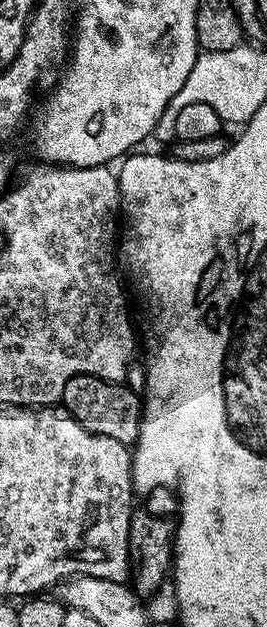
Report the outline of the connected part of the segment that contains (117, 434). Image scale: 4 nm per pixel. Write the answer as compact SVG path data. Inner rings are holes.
M87 374L72 376L72 380L68 380L68 384L64 384L60 405L84 429L96 436L108 436L108 440L120 440L120 444L129 447L133 447L134 443L138 441L144 402L140 395L129 390L121 382L109 382Z

